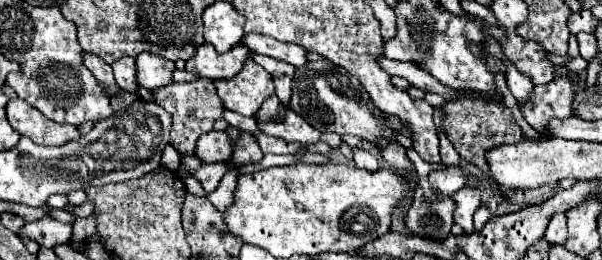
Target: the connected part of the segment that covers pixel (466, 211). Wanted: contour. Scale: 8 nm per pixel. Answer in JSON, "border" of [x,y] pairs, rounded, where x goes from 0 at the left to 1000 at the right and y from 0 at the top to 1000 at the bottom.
{"border":[[[771,719],[761,735],[761,750],[751,758],[757,773],[757,812],[754,812],[754,858],[761,858],[774,904],[784,904],[784,835],[787,812],[801,788],[797,781],[797,735],[791,719]]]}

